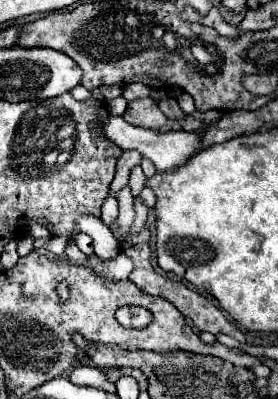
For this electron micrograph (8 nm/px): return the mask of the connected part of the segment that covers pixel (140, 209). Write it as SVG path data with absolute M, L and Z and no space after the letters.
M137 198L134 201L134 208L136 216L128 235L138 234L143 230L149 212L148 208L146 208L146 205L142 202L142 200L140 200L140 198Z

